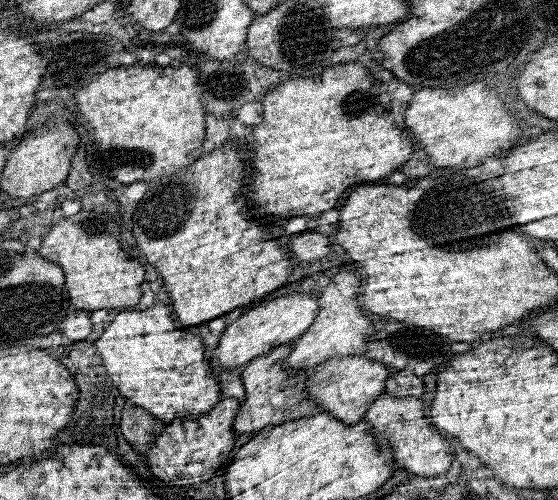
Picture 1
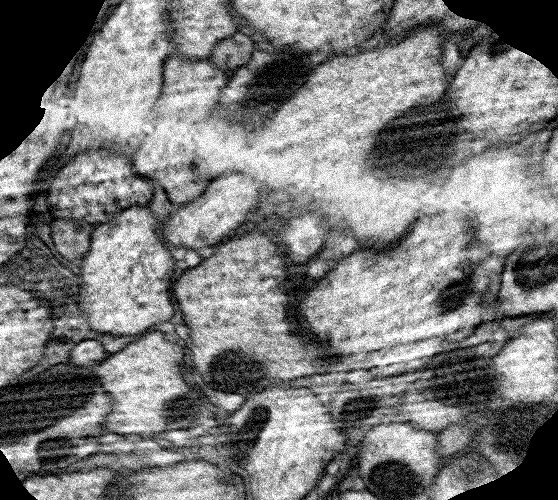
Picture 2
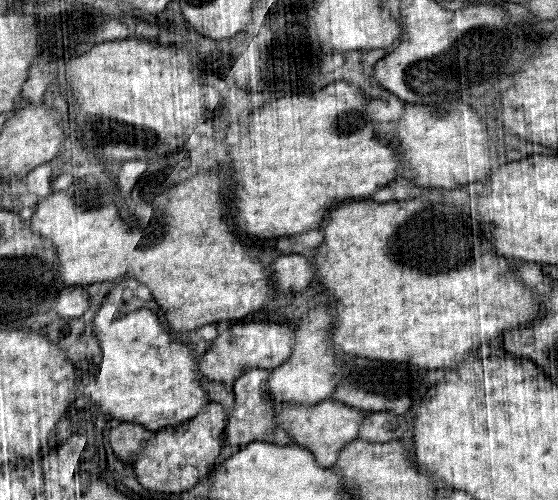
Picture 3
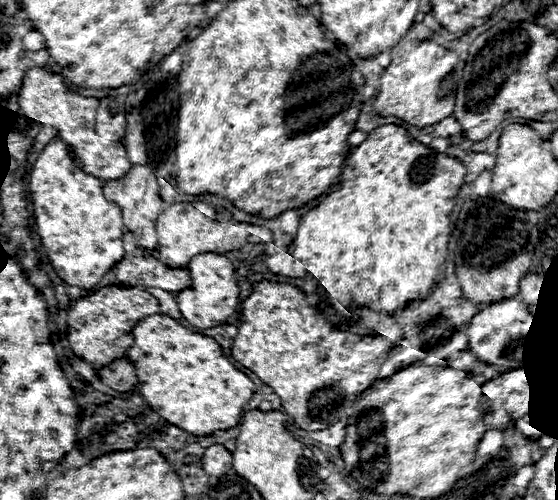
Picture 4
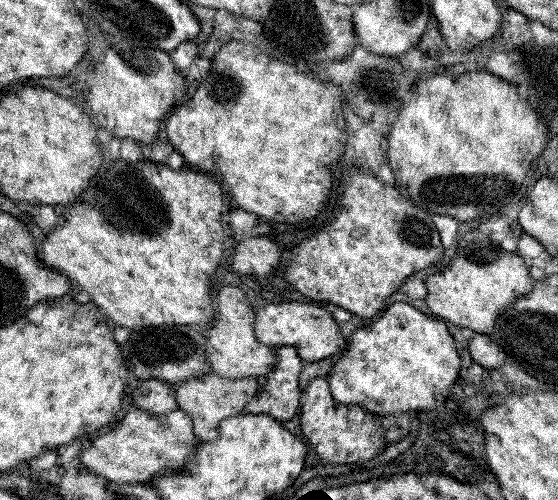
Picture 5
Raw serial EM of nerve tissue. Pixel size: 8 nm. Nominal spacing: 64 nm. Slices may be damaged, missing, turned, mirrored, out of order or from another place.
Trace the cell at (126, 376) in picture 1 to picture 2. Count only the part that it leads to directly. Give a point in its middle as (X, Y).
(124, 278)

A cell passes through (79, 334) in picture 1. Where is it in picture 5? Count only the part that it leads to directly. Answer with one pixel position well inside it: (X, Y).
(487, 352)

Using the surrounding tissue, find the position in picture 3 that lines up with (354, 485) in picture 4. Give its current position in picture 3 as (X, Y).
(80, 147)

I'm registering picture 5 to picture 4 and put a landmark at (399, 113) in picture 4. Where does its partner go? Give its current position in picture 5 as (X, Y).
(155, 115)

